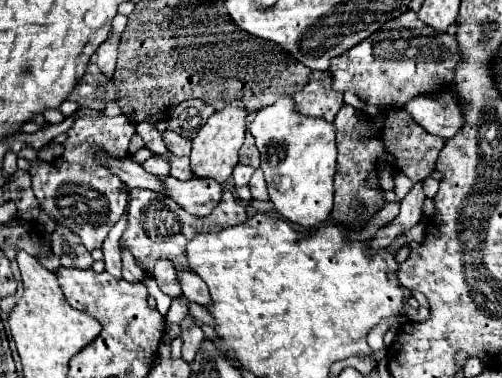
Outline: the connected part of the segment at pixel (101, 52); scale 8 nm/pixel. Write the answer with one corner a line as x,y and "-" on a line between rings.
110,34
106,42
102,42
96,50
96,64
98,68
102,70
102,74
106,78
112,78
114,74
114,64
116,64
116,54
118,54
118,42
120,42
120,36
116,34

